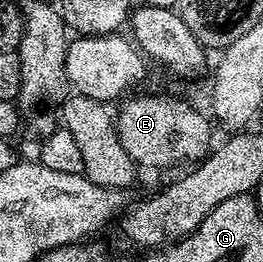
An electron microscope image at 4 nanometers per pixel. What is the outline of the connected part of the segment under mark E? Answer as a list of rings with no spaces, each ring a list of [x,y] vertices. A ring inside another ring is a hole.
[[[137,95],[130,97],[135,99],[127,98],[121,104],[123,107],[117,108],[116,122],[120,145],[124,145],[124,153],[128,153],[128,157],[132,157],[139,168],[174,167],[177,163],[194,165],[210,154],[210,123],[192,104],[185,103],[182,99],[169,99],[166,95]]]

